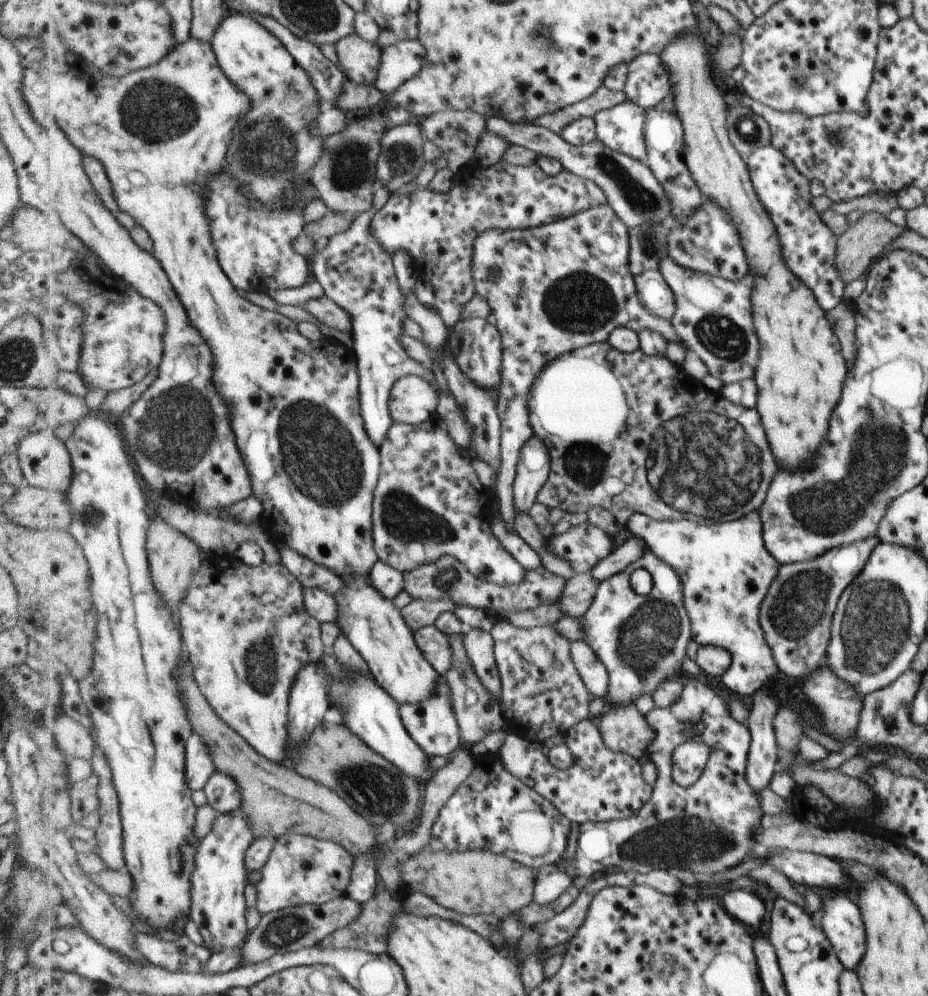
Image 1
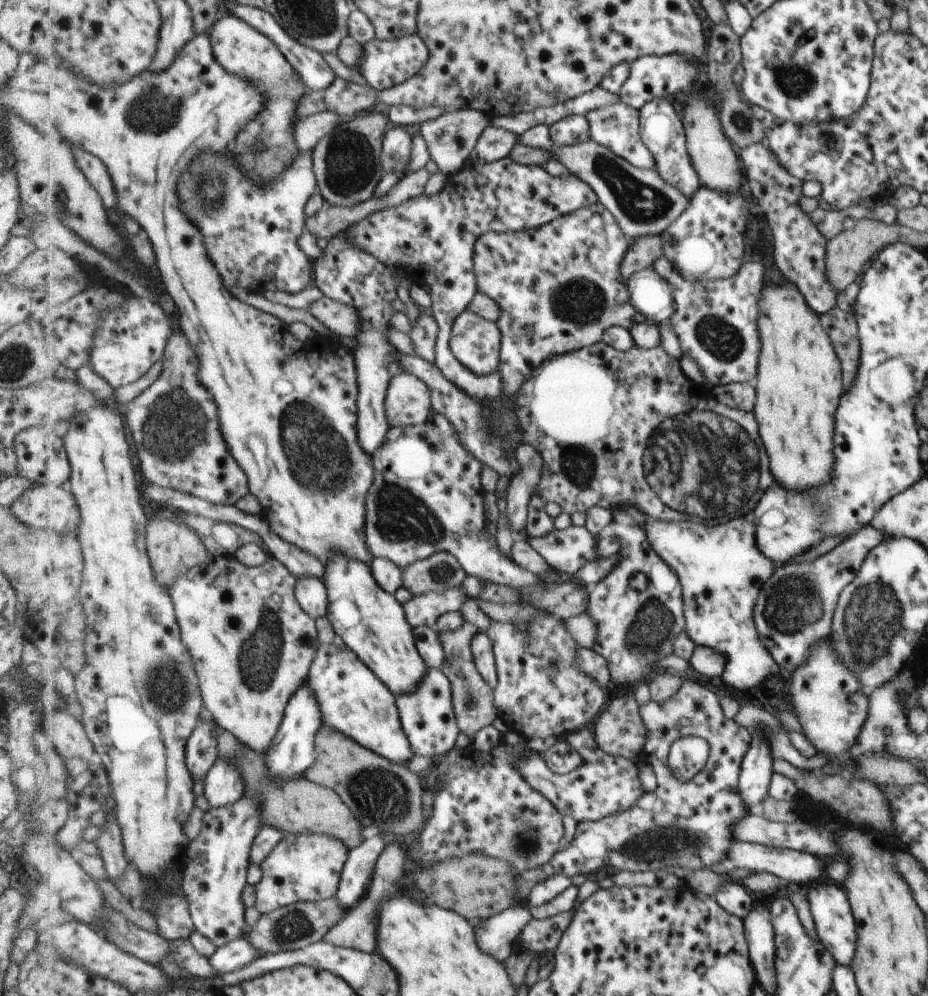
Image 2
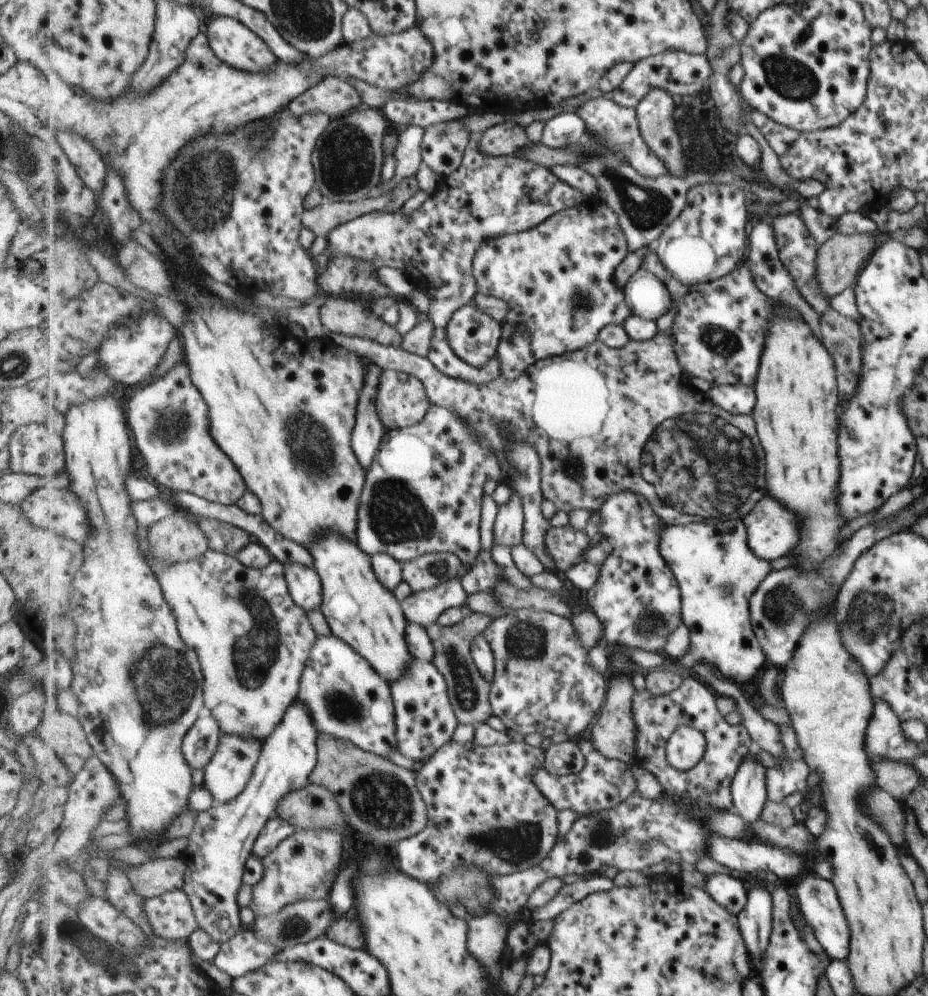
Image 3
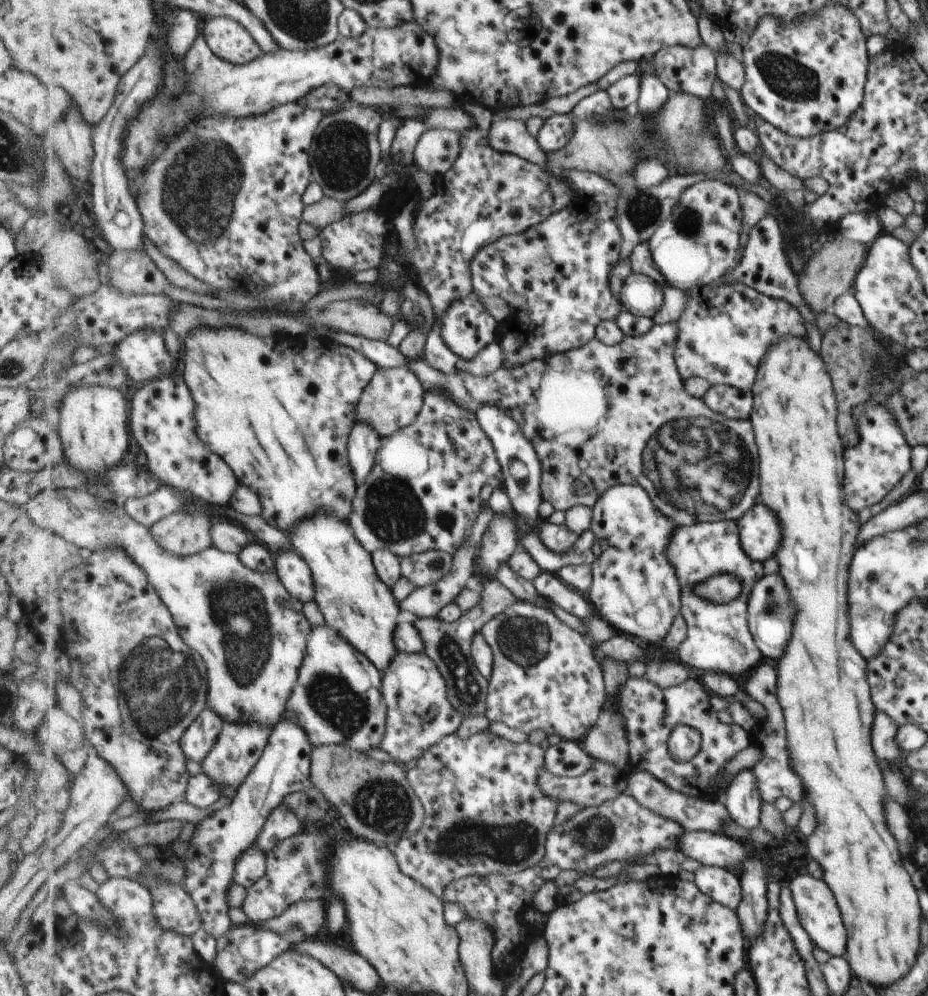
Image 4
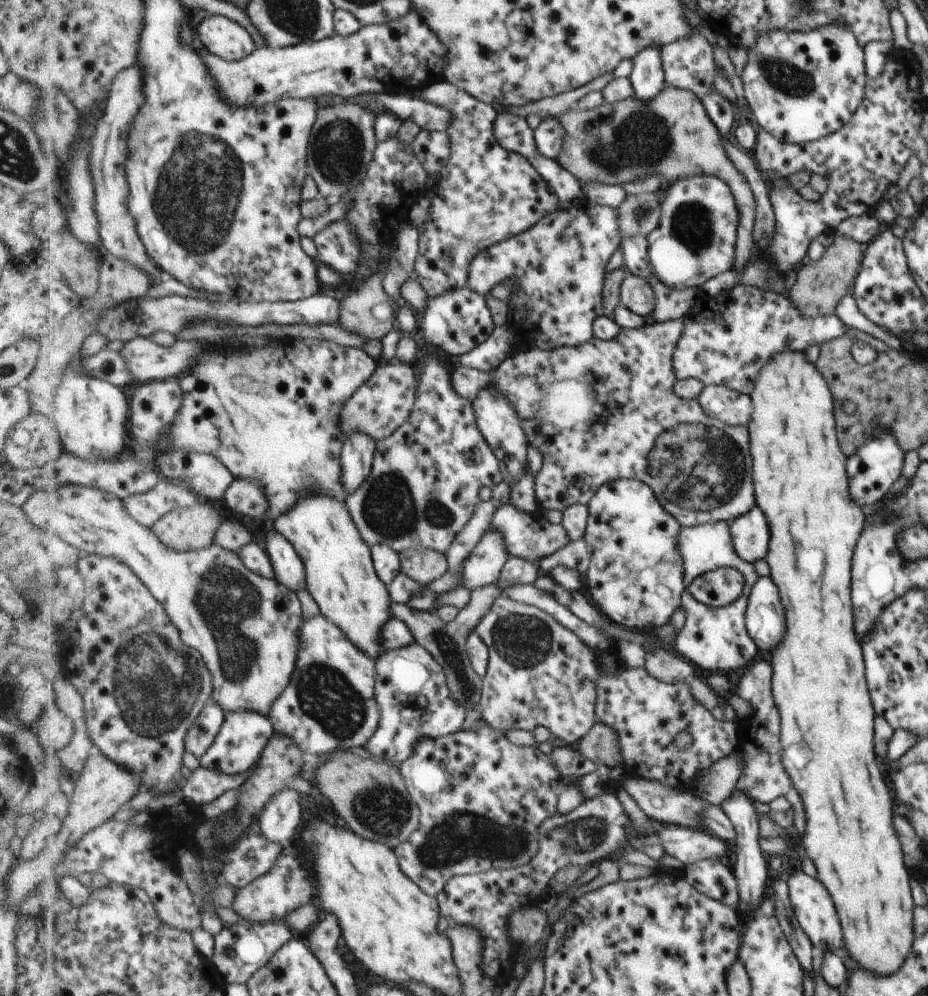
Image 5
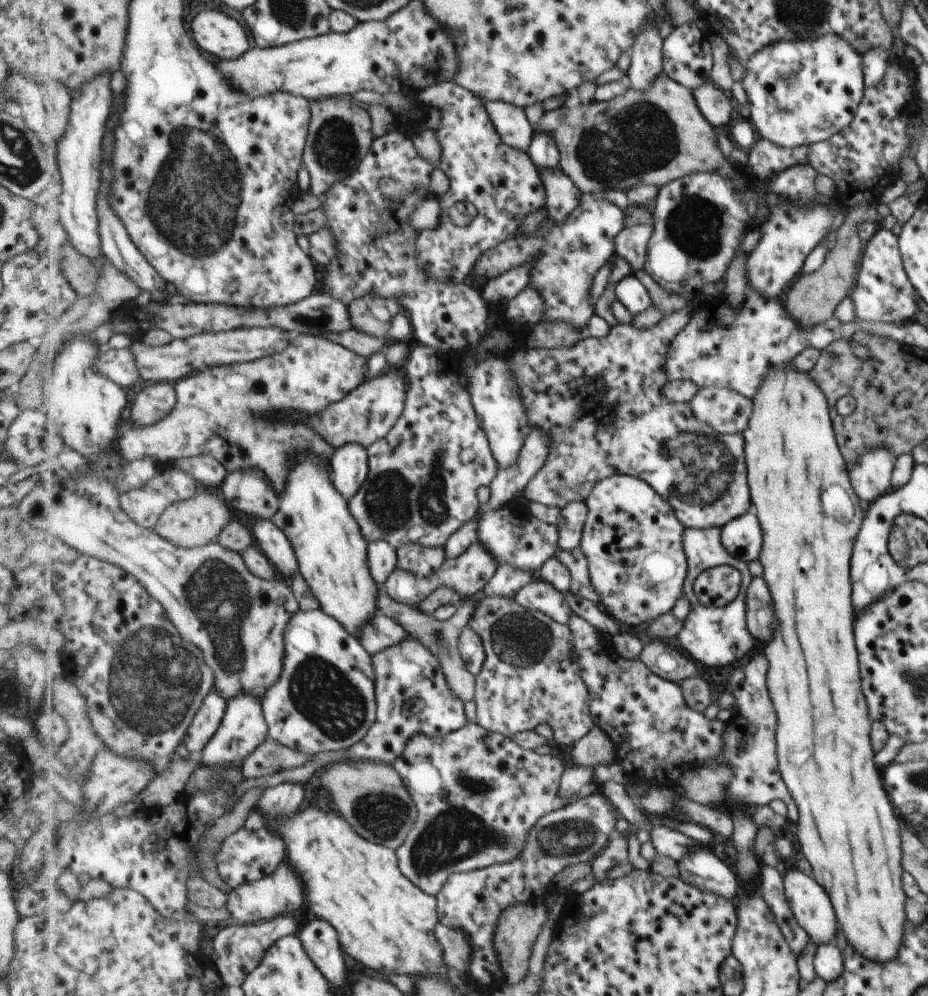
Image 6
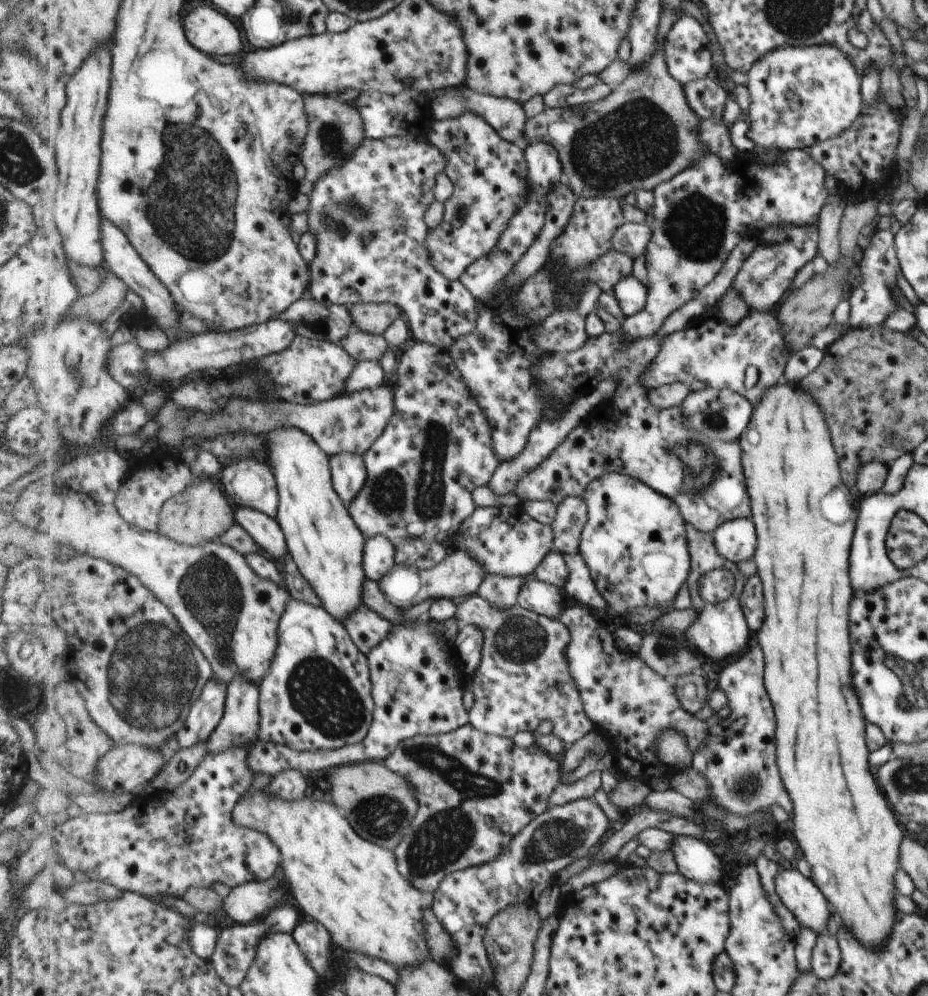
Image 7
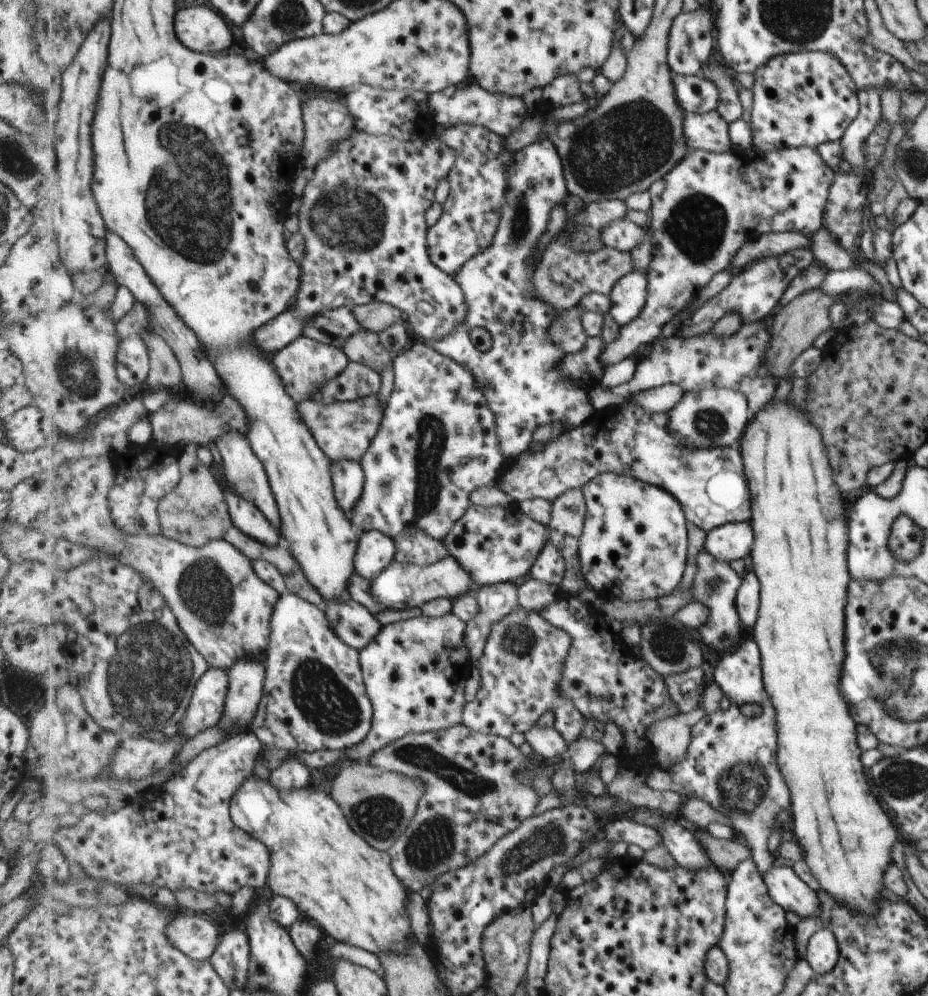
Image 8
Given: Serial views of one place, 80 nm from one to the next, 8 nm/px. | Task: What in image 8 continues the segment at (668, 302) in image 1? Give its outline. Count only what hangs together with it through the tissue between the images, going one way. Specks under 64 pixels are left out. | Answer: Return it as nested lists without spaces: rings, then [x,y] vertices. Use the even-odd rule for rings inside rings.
[[[634,270],[625,275],[613,288],[610,313],[623,326],[634,321],[643,312],[648,302],[648,273]]]

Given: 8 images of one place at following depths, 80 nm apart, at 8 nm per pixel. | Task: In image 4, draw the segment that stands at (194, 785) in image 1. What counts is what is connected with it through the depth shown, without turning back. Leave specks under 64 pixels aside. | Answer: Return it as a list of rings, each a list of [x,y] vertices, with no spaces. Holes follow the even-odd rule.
[[[210,705],[207,706],[181,739],[186,757],[202,764],[215,748],[224,724],[216,711]]]

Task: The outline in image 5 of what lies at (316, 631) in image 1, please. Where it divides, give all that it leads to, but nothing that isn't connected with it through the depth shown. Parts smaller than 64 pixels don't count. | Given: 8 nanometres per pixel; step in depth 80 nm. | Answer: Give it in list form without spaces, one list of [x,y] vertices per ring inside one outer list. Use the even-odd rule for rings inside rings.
[[[65,485],[56,489],[43,489],[35,491],[22,504],[22,511],[31,524],[34,524],[38,529],[47,533],[55,531],[65,542],[77,547],[84,557],[115,557],[122,563],[130,566],[140,579],[152,590],[153,596],[164,603],[165,610],[169,613],[169,618],[172,618],[173,624],[180,630],[181,640],[179,644],[190,646],[198,650],[203,655],[208,669],[212,672],[214,690],[212,692],[212,700],[217,701],[223,706],[226,713],[235,713],[241,711],[253,711],[268,717],[271,712],[274,702],[285,692],[285,689],[292,681],[293,673],[296,672],[296,664],[300,658],[300,632],[304,625],[304,610],[302,609],[301,599],[297,592],[291,590],[284,583],[281,583],[277,578],[267,578],[253,572],[241,560],[240,554],[227,550],[219,545],[211,545],[196,551],[178,551],[168,547],[164,542],[161,542],[156,531],[151,526],[142,525],[137,519],[134,519],[126,510],[123,499],[111,493],[97,489],[95,487],[84,487],[79,485]]]

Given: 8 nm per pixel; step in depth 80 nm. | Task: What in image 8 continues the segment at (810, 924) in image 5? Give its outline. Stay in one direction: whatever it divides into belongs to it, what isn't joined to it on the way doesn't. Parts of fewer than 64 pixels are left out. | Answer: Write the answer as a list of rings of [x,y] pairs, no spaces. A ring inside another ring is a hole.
[[[772,865],[761,878],[773,902],[783,910],[796,914],[800,919],[818,916],[820,907],[815,890],[809,888],[791,868]]]

